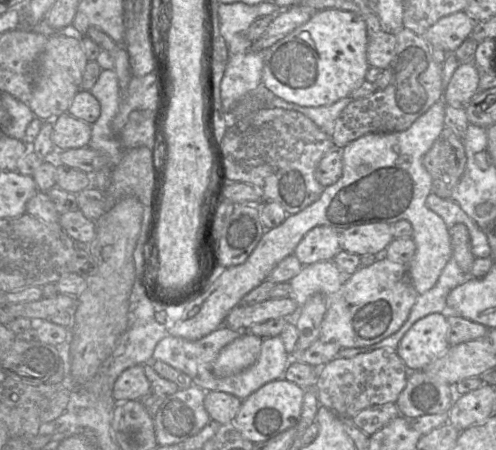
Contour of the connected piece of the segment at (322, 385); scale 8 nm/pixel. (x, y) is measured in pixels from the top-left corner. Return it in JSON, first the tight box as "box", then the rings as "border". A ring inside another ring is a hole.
{"box":[315,349,409,417],"border":[[[377,349],[351,358],[334,357],[318,370],[315,389],[321,406],[340,417],[353,417],[361,410],[395,403],[407,383],[409,370],[396,351]]]}

